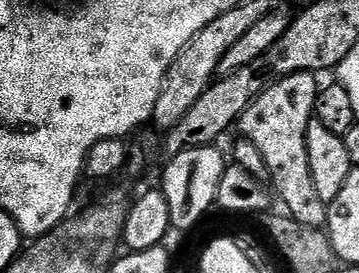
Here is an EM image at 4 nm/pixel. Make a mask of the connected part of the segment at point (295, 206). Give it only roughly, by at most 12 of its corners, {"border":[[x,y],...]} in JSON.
{"border":[[317,77],[275,80],[238,121],[287,215],[324,228],[306,154]]}

